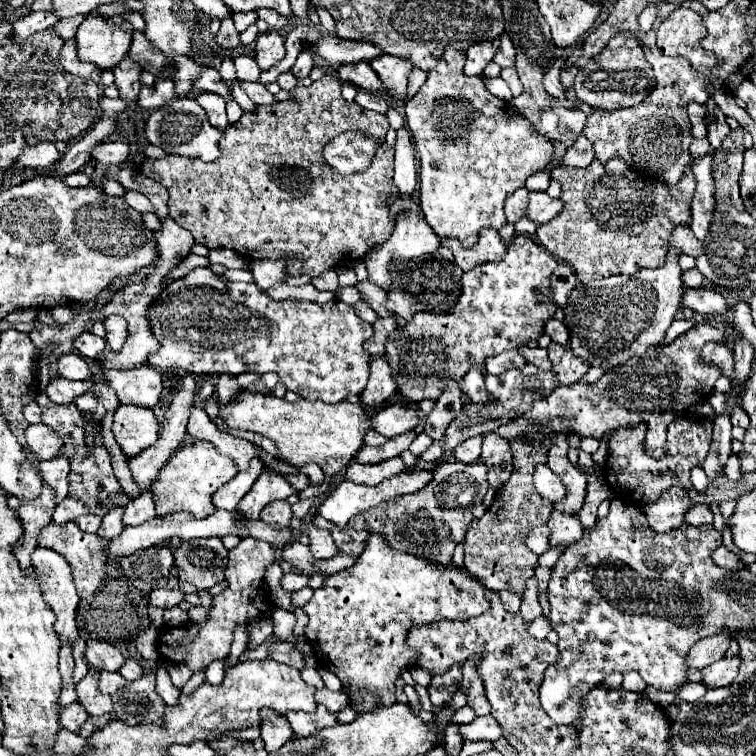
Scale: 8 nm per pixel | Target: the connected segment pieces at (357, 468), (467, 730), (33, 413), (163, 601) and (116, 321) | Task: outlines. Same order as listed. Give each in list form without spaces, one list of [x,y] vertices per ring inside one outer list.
[[[397,456],[393,460],[379,462],[379,464],[359,464],[359,462],[353,462],[345,470],[345,480],[351,480],[355,484],[375,486],[381,480],[385,480],[387,476],[401,474],[403,470],[405,470],[405,462],[401,460],[401,456]]]
[[[489,714],[489,716],[483,716],[483,718],[475,718],[471,724],[463,724],[461,726],[461,734],[465,740],[499,740],[503,734],[501,734],[501,726],[495,722],[495,718]]]
[[[29,402],[29,404],[23,408],[23,414],[25,414],[25,418],[27,418],[29,424],[41,422],[41,408],[39,408],[35,402]]]
[[[171,578],[169,584],[167,584],[167,588],[153,590],[151,596],[149,596],[149,604],[155,606],[155,608],[163,608],[163,610],[179,606],[183,600],[185,600],[185,594],[179,590],[177,578]]]
[[[115,314],[107,316],[103,326],[105,326],[105,332],[107,332],[105,340],[107,340],[109,348],[111,350],[121,350],[121,344],[125,342],[125,336],[127,336],[127,322],[125,322],[125,318],[115,316]]]

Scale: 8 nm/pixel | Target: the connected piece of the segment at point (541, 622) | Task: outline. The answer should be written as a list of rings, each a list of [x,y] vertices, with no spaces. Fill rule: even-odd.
[[[545,616],[536,618],[528,628],[529,634],[537,640],[545,639],[550,630],[550,622]]]

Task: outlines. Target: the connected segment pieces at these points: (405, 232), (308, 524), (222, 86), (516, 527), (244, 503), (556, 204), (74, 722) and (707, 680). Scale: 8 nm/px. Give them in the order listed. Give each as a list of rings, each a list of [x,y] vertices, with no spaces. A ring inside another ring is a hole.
[[[405,210],[395,218],[395,230],[389,240],[373,252],[365,256],[365,264],[369,270],[369,280],[379,284],[381,288],[389,290],[389,276],[387,276],[387,262],[395,256],[421,256],[435,252],[439,248],[439,238],[431,230],[431,226],[421,218],[419,212]]]
[[[309,518],[305,520],[305,532],[309,536],[309,548],[311,548],[311,554],[313,558],[333,558],[337,556],[337,546],[333,544],[333,538],[331,538],[331,532],[329,530],[323,530],[319,526],[315,526]]]
[[[203,68],[197,76],[197,80],[193,82],[193,90],[195,92],[215,92],[219,96],[223,96],[225,100],[231,100],[231,88],[221,80],[221,74],[215,68]]]
[[[521,440],[511,442],[515,462],[513,462],[513,474],[509,482],[495,494],[493,504],[487,508],[483,518],[473,520],[465,534],[465,570],[469,570],[471,576],[475,576],[485,588],[493,592],[511,590],[523,596],[525,580],[535,576],[535,564],[537,556],[525,548],[523,538],[529,528],[535,528],[539,524],[547,524],[549,514],[553,510],[553,504],[537,496],[537,490],[533,488],[533,472],[537,464],[545,464],[545,448],[537,448],[537,444],[523,444]]]
[[[263,472],[257,478],[257,482],[253,484],[253,488],[249,490],[249,494],[237,504],[237,508],[235,508],[237,518],[259,520],[261,510],[269,502],[273,502],[273,500],[285,500],[291,494],[295,494],[295,492],[289,486],[289,482],[285,482],[283,476],[271,474],[271,472]]]
[[[531,192],[529,194],[529,208],[527,218],[533,218],[535,224],[545,224],[553,220],[563,210],[561,198],[551,198],[547,192]]]
[[[73,702],[69,706],[65,706],[61,710],[61,726],[71,730],[71,732],[79,732],[79,726],[89,718],[87,710],[79,704],[79,702]]]
[[[721,658],[715,664],[705,666],[701,670],[701,674],[703,674],[701,684],[705,684],[707,688],[719,688],[719,686],[731,684],[737,676],[739,664],[741,664],[739,658]]]

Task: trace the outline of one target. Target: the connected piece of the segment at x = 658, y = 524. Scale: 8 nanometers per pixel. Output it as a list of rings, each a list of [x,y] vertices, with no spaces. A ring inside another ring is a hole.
[[[671,488],[659,496],[657,502],[643,506],[643,514],[647,516],[647,524],[657,534],[665,534],[673,530],[675,526],[681,526],[685,522],[685,512],[691,506],[691,500],[687,492],[681,492],[681,488]]]

